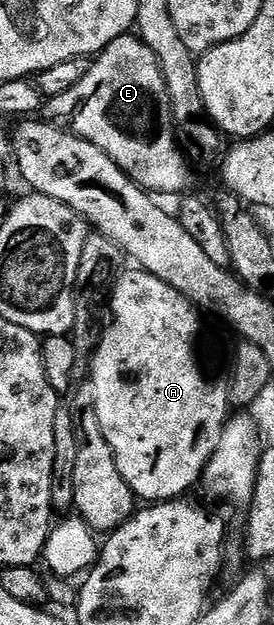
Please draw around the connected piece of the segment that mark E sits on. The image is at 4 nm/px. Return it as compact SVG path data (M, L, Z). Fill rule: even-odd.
M130 33L111 41L101 50L100 55L90 62L87 73L79 85L71 85L67 93L59 93L48 100L43 107L43 115L48 122L60 128L68 129L83 141L107 155L148 193L161 195L177 195L190 190L189 182L193 179L190 160L183 150L179 136L173 126L173 113L169 110L169 94L167 81L163 81L163 73L159 69L159 61L151 49L136 34Z

